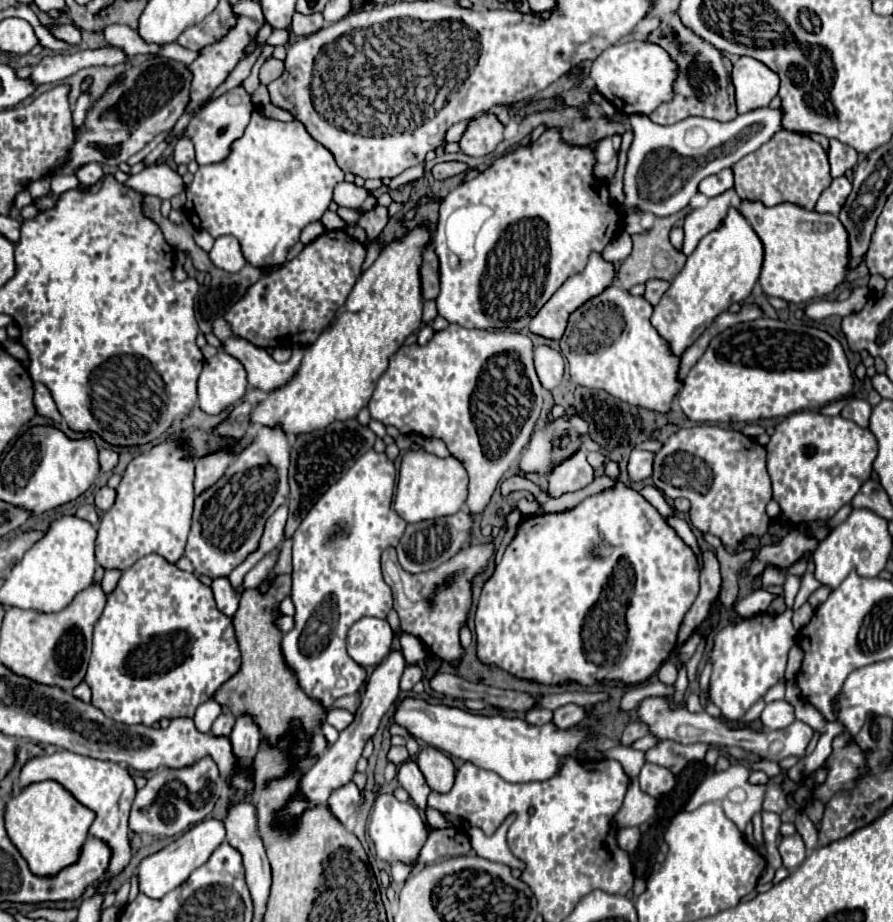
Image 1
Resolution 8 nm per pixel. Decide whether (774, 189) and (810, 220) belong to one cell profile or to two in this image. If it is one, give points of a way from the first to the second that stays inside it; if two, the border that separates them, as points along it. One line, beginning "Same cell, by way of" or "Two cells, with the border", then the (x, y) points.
Two cells, with the border (739, 200), (760, 200), (768, 207), (773, 207), (778, 205), (778, 203), (792, 202), (800, 205), (800, 207), (804, 207), (804, 209), (814, 210)

